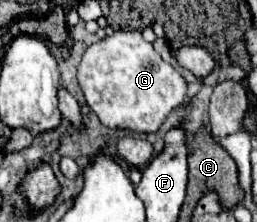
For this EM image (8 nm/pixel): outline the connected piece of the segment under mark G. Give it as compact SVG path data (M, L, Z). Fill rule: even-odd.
M114 31L102 41L92 43L78 65L78 83L86 97L86 103L98 115L98 119L110 129L130 129L134 133L154 133L166 121L170 111L178 107L188 91L186 79L156 53L152 43L144 41L142 31Z

